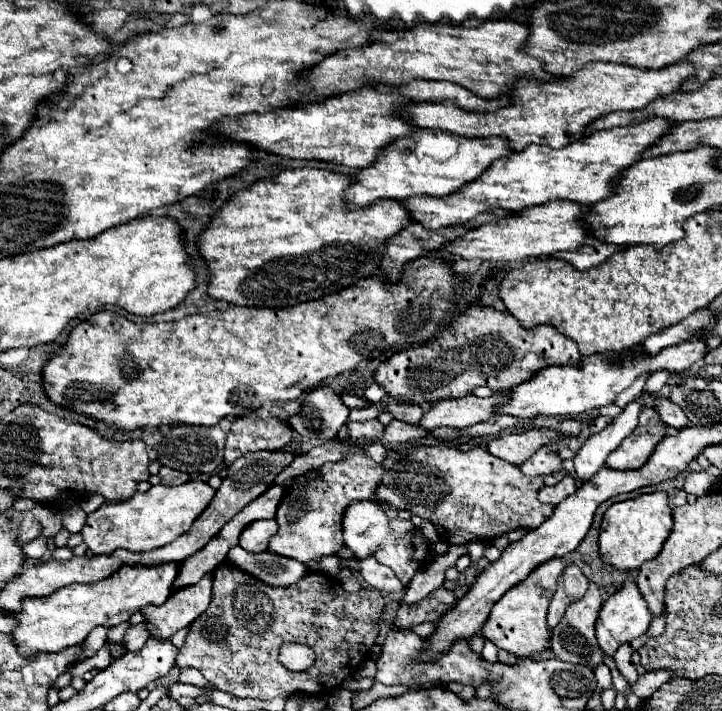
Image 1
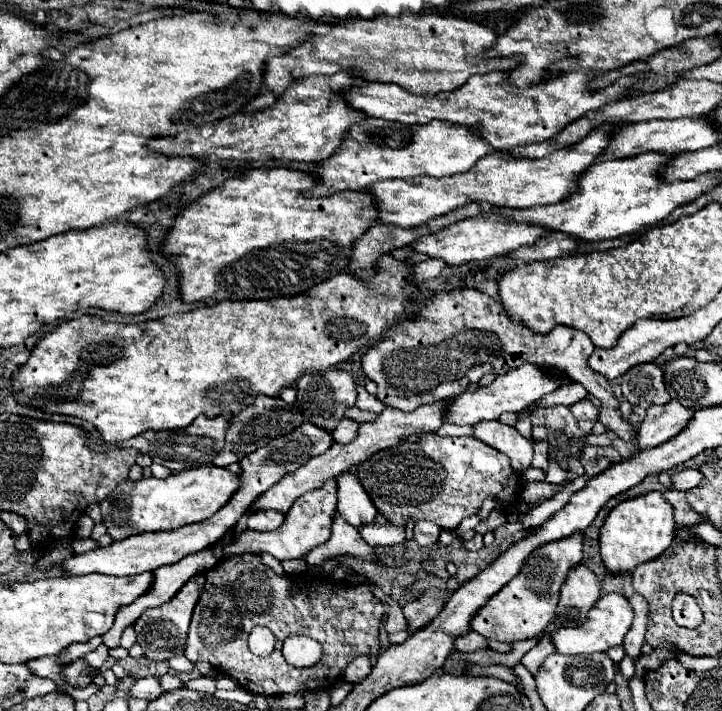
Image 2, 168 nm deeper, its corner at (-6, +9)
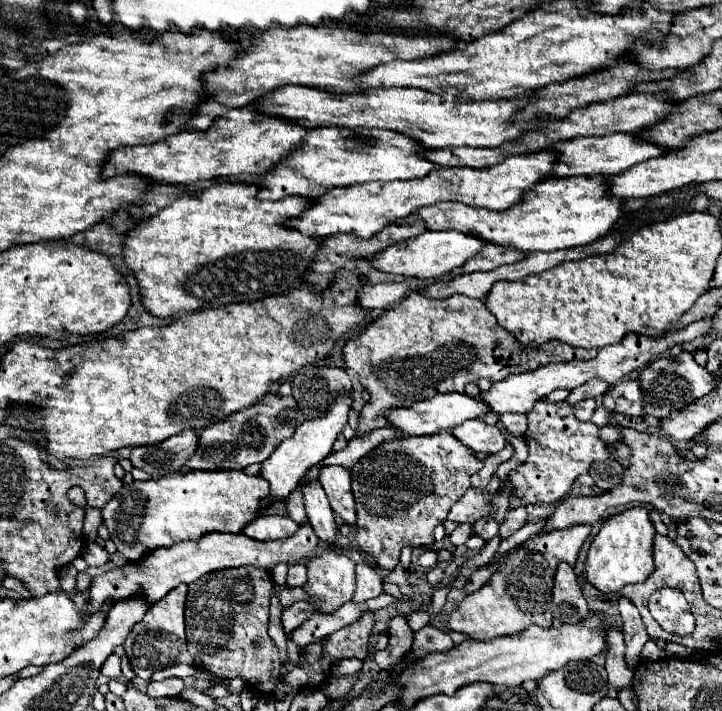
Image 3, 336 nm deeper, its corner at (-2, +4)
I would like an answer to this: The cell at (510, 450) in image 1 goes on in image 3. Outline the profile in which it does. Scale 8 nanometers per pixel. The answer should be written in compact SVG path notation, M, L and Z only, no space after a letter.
M482 418L480 420L468 420L460 424L460 428L452 428L452 434L470 450L478 452L500 452L506 444L504 434L496 426L488 426Z

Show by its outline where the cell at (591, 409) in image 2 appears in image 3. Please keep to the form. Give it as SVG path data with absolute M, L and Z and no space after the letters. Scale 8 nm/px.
M580 400L574 404L574 410L576 410L576 418L582 420L582 422L588 422L596 410L596 400Z

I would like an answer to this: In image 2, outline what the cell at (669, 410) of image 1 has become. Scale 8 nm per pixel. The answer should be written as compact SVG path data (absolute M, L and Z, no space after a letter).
M642 363L628 369L622 375L622 393L632 405L650 407L664 405L670 401L664 381L656 381L656 375L662 375L662 369L654 363Z

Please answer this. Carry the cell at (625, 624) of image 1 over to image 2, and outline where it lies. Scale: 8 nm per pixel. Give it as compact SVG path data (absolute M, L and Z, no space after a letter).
M608 593L604 597L600 597L596 601L596 605L590 609L588 619L584 625L580 627L572 627L572 629L558 629L552 637L556 651L558 653L566 653L566 655L576 655L576 653L594 653L594 651L606 651L614 645L622 645L624 635L628 633L630 625L634 621L634 611L632 605L628 603L628 599L620 593Z

